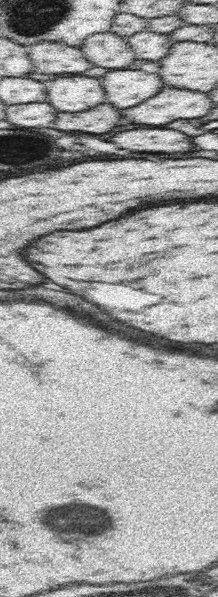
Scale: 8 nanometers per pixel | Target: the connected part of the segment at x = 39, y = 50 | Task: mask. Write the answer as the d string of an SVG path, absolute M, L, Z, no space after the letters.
M42 41L28 49L34 69L46 75L73 75L84 73L92 67L89 59L78 47L66 45L63 42Z

